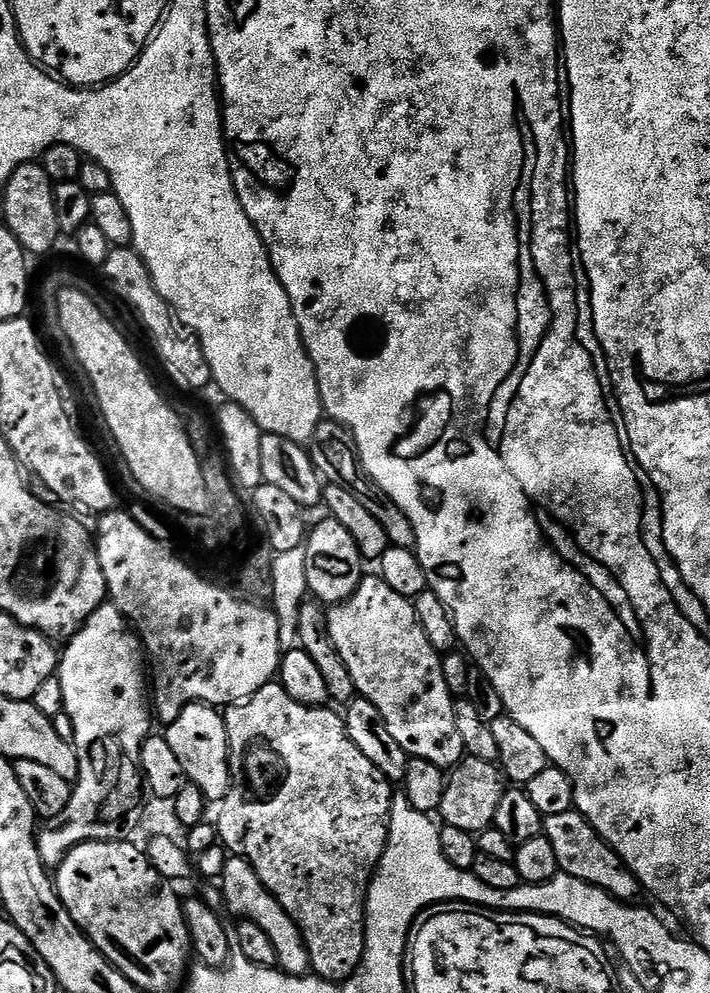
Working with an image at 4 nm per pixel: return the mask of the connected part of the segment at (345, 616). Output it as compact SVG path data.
M368 574L348 600L327 609L330 642L342 658L357 693L378 706L390 735L409 758L451 770L464 759L462 734L454 722L456 700L442 674L441 653L430 646L416 617L415 603L390 590L379 574Z

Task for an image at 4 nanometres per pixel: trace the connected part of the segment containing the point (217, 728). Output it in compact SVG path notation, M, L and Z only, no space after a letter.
M187 704L182 710L182 714L178 714L178 718L174 723L167 725L166 738L170 742L170 750L174 750L175 757L182 764L187 783L195 786L204 795L205 801L223 801L230 783L228 774L228 735L226 734L223 715L211 704Z

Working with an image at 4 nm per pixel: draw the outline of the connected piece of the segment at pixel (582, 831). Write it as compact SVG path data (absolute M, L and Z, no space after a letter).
M573 810L566 814L543 817L542 835L550 838L550 846L554 846L554 855L558 857L558 866L563 875L573 876L606 890L616 900L639 901L639 896L642 896L640 879L624 865L622 857L592 829L590 822L581 812Z

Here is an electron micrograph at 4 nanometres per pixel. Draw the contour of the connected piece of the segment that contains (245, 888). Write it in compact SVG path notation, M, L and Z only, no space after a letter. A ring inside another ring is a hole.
M230 858L224 867L223 884L224 900L236 918L254 922L258 926L262 926L262 930L266 930L266 934L270 934L270 942L274 942L274 950L278 950L279 967L289 976L309 975L312 966L310 954L306 950L298 926L290 918L290 914L286 914L286 910L282 910L278 901L265 890L252 867L245 860Z

